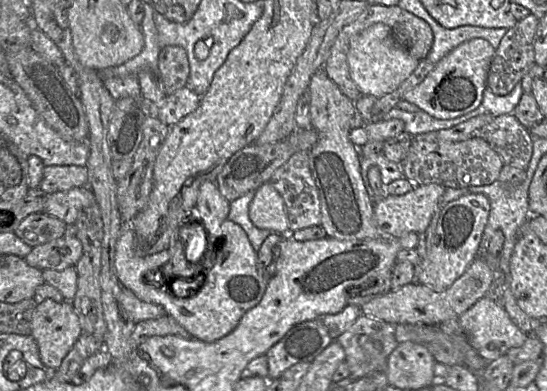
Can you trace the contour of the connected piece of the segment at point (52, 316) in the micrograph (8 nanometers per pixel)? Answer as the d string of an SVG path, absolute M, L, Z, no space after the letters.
M44 299L36 306L31 335L38 344L46 370L57 370L83 333L79 315L71 302Z

